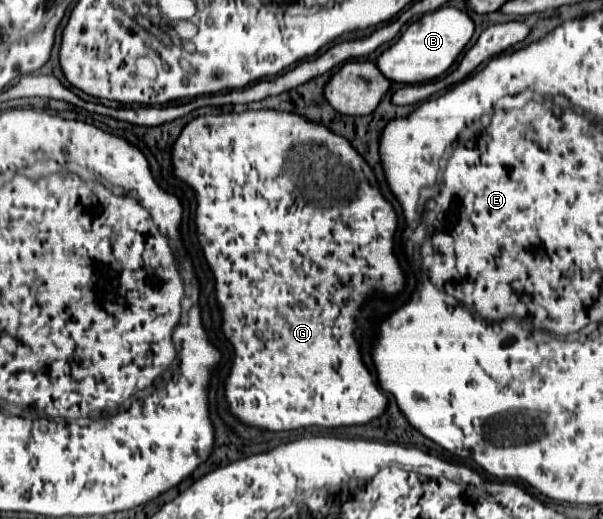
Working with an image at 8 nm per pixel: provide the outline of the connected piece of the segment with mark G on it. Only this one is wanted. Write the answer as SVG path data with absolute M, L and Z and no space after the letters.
M259 109L241 113L221 113L203 115L185 125L181 135L171 147L171 175L189 185L195 193L197 211L195 227L201 253L215 273L215 293L221 309L221 331L233 347L231 373L225 379L225 399L233 417L237 417L247 427L257 427L261 431L293 431L301 427L351 427L367 425L387 411L387 395L377 387L369 367L361 355L361 341L357 335L357 317L361 307L371 297L397 297L403 293L407 277L397 261L395 253L395 233L399 227L399 217L393 203L381 193L379 181L357 149L341 135L335 135L329 127L313 123L297 113Z

